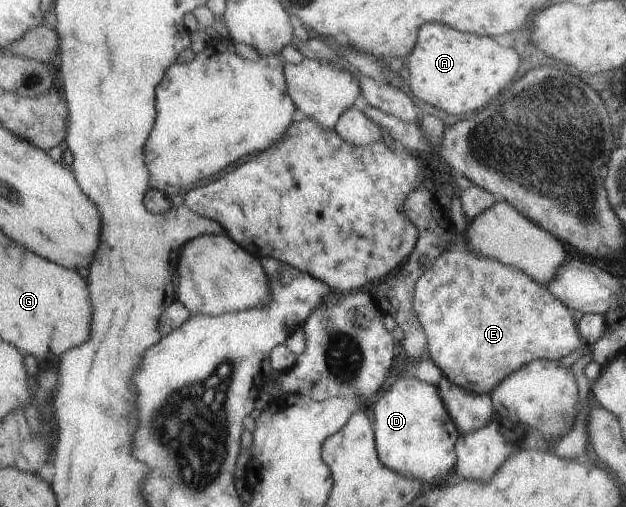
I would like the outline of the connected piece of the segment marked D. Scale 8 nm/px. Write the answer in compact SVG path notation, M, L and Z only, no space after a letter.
M399 376L389 391L379 394L373 407L376 447L388 469L419 478L425 486L435 486L451 474L460 433L441 402L438 387L415 377Z

